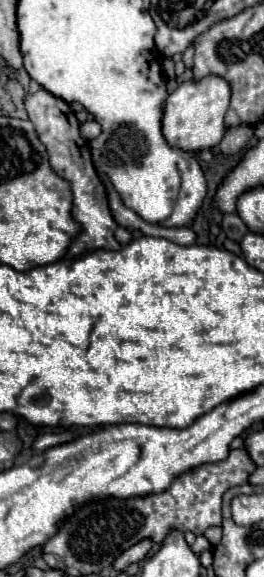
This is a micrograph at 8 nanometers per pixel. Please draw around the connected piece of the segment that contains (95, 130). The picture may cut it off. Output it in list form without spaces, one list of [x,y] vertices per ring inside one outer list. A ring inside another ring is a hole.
[[[90,118],[88,122],[84,122],[84,124],[80,126],[80,132],[82,132],[82,136],[84,136],[86,140],[94,140],[94,138],[100,134],[100,126],[98,126],[98,122],[96,122],[94,118]]]

